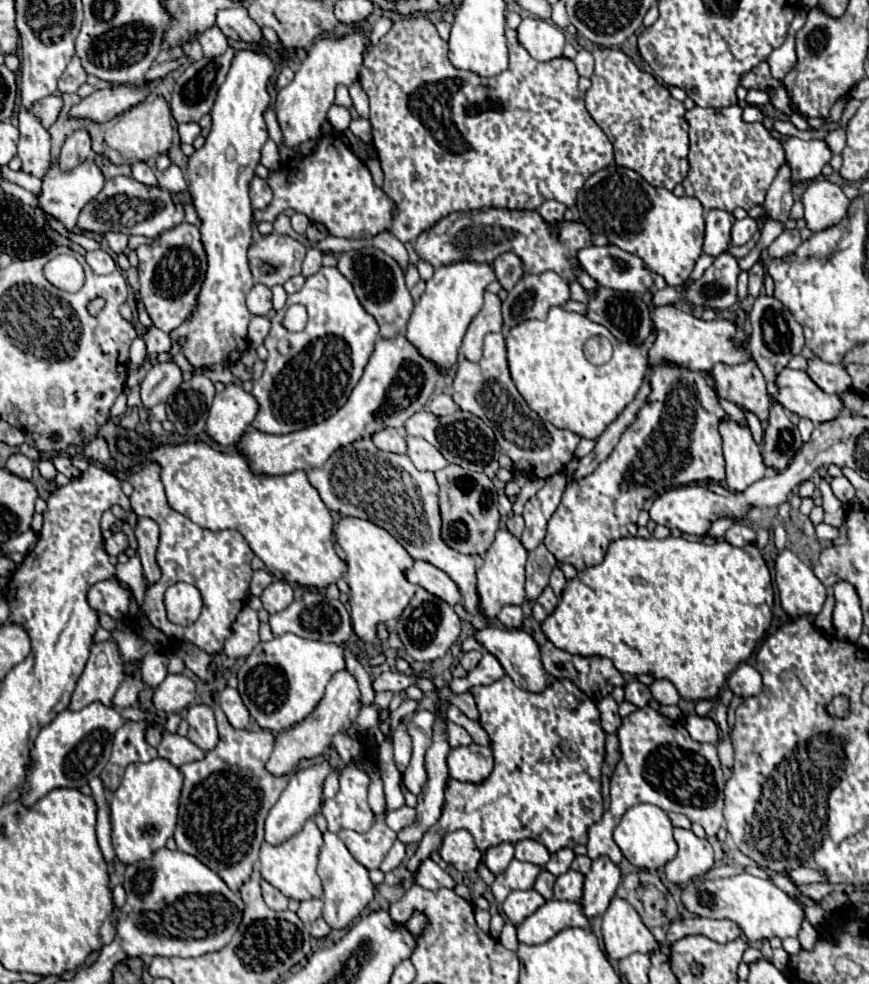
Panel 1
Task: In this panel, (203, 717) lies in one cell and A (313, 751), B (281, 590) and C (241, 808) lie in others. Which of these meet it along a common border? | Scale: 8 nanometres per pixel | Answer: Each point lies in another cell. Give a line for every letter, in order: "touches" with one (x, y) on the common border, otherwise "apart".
A: apart
B: apart
C: touches (216, 729)

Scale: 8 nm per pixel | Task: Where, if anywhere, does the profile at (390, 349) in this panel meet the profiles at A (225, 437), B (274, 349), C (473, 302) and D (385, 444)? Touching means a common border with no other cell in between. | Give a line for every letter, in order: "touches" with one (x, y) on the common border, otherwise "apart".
A: touches (243, 435)
B: touches (328, 416)
C: touches (423, 354)
D: touches (384, 428)

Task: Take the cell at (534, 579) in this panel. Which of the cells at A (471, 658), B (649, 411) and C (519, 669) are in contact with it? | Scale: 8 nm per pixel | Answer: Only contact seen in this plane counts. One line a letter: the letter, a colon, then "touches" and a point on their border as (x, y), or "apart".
A: apart
B: touches (549, 551)
C: apart

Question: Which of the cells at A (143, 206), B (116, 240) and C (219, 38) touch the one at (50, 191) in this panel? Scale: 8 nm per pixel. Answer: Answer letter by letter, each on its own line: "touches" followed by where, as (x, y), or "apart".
A: touches (89, 201)
B: apart
C: apart

